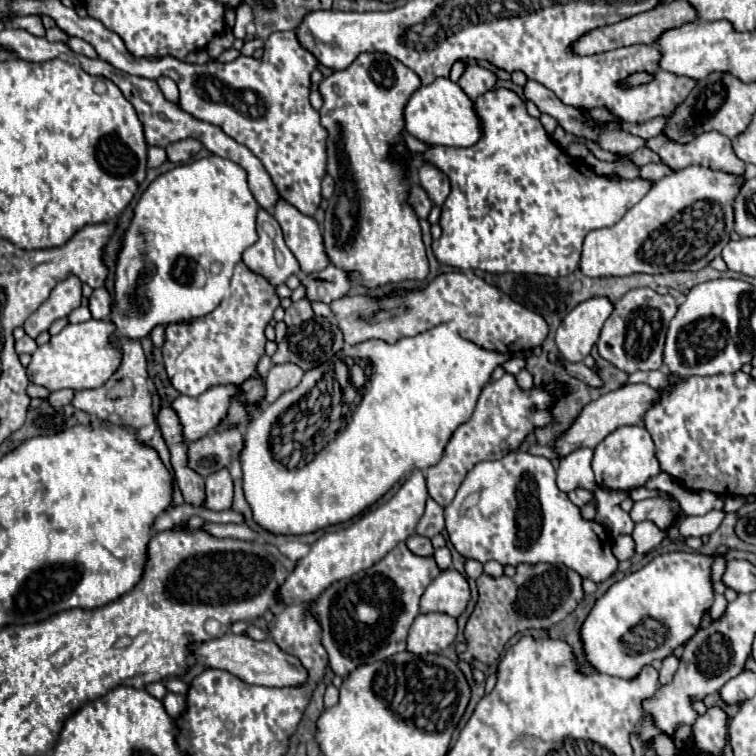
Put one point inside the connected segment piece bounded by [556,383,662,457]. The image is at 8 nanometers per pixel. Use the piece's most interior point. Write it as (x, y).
(626, 406)

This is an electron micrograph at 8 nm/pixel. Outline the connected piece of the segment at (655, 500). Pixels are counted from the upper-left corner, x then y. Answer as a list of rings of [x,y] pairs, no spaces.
[[[648,497],[644,501],[636,501],[630,511],[634,523],[652,521],[662,531],[668,531],[668,527],[672,527],[680,515],[682,509],[672,497]]]

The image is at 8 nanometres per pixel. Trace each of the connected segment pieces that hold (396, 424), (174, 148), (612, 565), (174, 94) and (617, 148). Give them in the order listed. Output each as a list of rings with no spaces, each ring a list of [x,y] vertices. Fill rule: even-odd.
[[[448,323],[438,325],[430,331],[424,331],[416,337],[400,339],[394,345],[388,345],[382,341],[368,341],[360,345],[360,351],[359,344],[351,346],[341,350],[336,357],[338,359],[346,357],[364,359],[370,363],[372,373],[370,373],[368,385],[364,385],[366,391],[362,395],[362,401],[358,403],[350,417],[350,425],[346,425],[346,429],[340,435],[336,435],[336,439],[328,443],[320,451],[320,455],[316,455],[318,453],[316,451],[316,429],[306,425],[306,415],[300,413],[298,402],[316,387],[320,381],[322,367],[306,371],[302,377],[302,383],[294,387],[292,391],[284,393],[280,399],[276,399],[276,403],[268,405],[260,415],[256,415],[250,421],[250,427],[244,435],[244,451],[240,455],[242,473],[244,473],[244,495],[252,507],[254,521],[272,533],[302,535],[302,533],[314,533],[328,525],[344,523],[356,517],[358,513],[362,513],[372,503],[376,503],[394,483],[398,483],[402,477],[406,477],[414,469],[424,471],[436,465],[452,433],[458,429],[458,425],[470,419],[476,407],[478,395],[482,387],[490,381],[492,371],[504,361],[508,361],[508,355],[486,351],[474,345],[472,341],[464,339]]]
[[[184,139],[184,141],[176,141],[172,145],[166,147],[168,153],[168,161],[182,165],[188,163],[192,157],[196,157],[196,153],[202,149],[202,145],[196,139]]]
[[[512,451],[498,461],[478,463],[462,481],[454,501],[444,507],[446,531],[454,545],[454,549],[466,557],[480,563],[490,559],[500,565],[520,565],[520,563],[562,563],[586,579],[594,583],[606,581],[618,567],[618,559],[612,555],[612,539],[610,533],[602,525],[594,521],[584,521],[580,517],[580,509],[556,487],[556,471],[546,457],[536,457],[526,451]],[[478,495],[476,505],[468,507],[460,513],[466,497]]]
[[[160,76],[156,82],[165,98],[170,102],[177,104],[179,101],[179,90],[176,83],[166,76]]]
[[[602,127],[598,133],[598,145],[612,153],[634,153],[636,149],[644,147],[644,139],[634,137],[632,133],[626,131],[618,131],[618,129],[610,131],[608,127]]]

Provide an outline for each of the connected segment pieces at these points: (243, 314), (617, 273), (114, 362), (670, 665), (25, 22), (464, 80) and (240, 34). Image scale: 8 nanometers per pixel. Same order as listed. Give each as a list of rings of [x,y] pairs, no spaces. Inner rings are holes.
[[[240,261],[234,269],[228,297],[224,297],[212,313],[192,321],[166,325],[162,363],[172,387],[182,395],[198,397],[212,385],[242,385],[246,379],[250,379],[256,373],[260,357],[264,355],[264,329],[278,305],[280,297],[276,295],[276,287]]]
[[[702,165],[686,167],[678,173],[666,175],[652,185],[640,203],[628,209],[628,213],[612,227],[590,231],[584,239],[580,269],[588,277],[622,277],[634,273],[670,273],[670,271],[700,271],[714,257],[720,255],[734,231],[734,201],[744,185],[746,177],[710,169]]]
[[[84,321],[84,323],[68,323],[58,335],[54,335],[46,345],[40,345],[32,353],[32,361],[26,367],[30,383],[42,385],[48,391],[58,389],[96,389],[102,387],[120,367],[122,353],[118,345],[112,341],[112,333],[116,325],[110,321]]]
[[[672,655],[668,659],[662,661],[662,669],[660,669],[660,685],[668,685],[672,683],[674,675],[676,675],[676,669],[678,669],[678,659]]]
[[[28,15],[28,17],[14,17],[12,19],[14,29],[24,29],[36,37],[44,37],[44,25],[38,15]]]
[[[470,65],[466,67],[466,71],[462,73],[458,85],[468,93],[470,99],[476,99],[480,97],[482,93],[494,89],[498,77],[494,71],[486,69],[486,67],[480,67],[480,65]]]
[[[240,3],[236,9],[236,25],[234,25],[234,35],[238,39],[244,39],[246,36],[247,25],[254,21],[253,11],[247,3]]]

